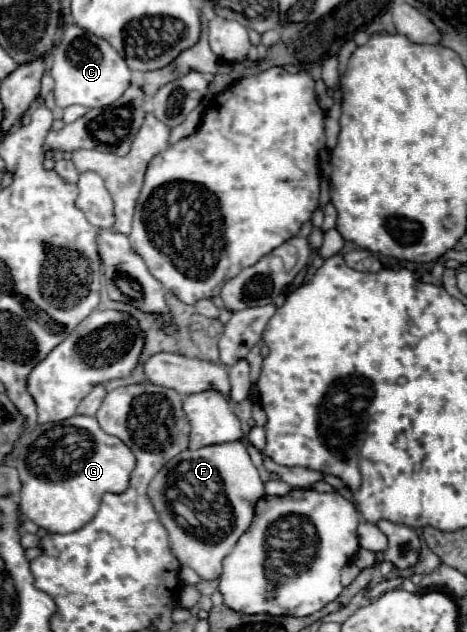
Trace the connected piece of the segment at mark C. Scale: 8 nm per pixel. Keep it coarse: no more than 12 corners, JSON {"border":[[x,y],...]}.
{"border":[[65,27],[51,53],[55,103],[107,107],[131,83],[111,43]]}

